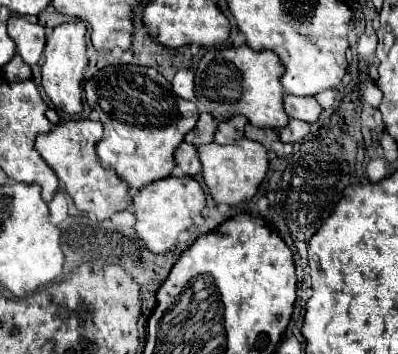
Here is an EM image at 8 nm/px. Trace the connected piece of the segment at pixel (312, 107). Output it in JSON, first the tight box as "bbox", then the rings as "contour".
{"bbox":[285,95,321,123],"contour":[[[285,95],[285,111],[293,119],[301,119],[307,123],[317,123],[321,115],[321,105],[317,103],[315,97],[295,97],[295,95]]]}

